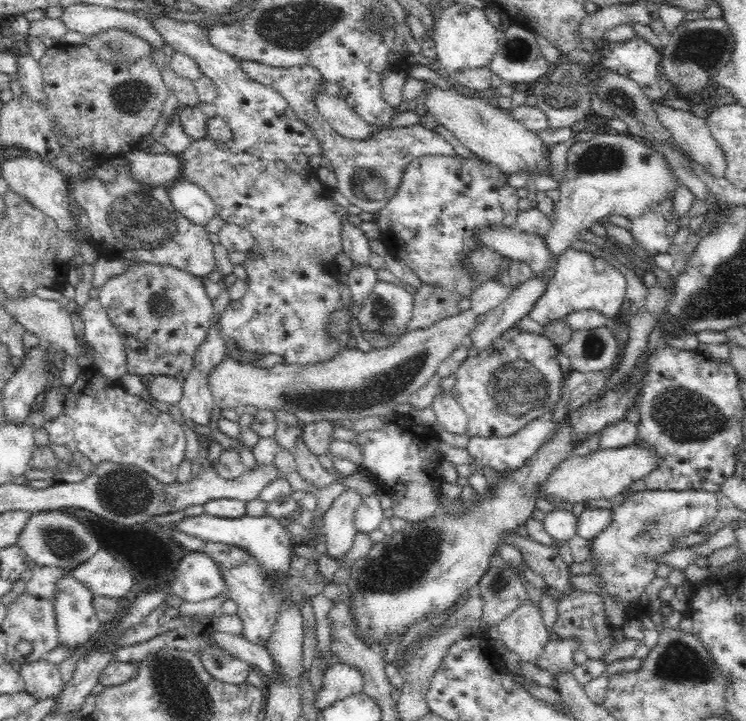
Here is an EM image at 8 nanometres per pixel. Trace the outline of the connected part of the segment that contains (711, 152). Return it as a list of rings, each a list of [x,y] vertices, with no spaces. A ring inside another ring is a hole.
[[[660,102],[653,108],[662,126],[670,131],[673,140],[691,160],[710,176],[726,179],[726,155],[710,132],[706,119],[690,110],[667,108]]]

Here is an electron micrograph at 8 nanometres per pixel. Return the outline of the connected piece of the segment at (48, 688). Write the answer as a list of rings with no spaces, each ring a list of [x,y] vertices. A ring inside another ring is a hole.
[[[46,658],[19,663],[19,674],[25,682],[26,691],[38,700],[57,695],[63,690],[60,667]]]

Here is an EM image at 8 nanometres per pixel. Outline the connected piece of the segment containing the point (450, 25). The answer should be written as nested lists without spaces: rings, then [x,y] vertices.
[[[454,3],[442,11],[431,37],[435,42],[437,62],[441,64],[449,78],[455,78],[458,72],[464,72],[468,68],[472,70],[489,66],[497,51],[499,32],[488,21],[485,10]]]

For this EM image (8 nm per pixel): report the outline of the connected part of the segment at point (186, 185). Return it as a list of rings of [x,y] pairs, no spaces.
[[[176,180],[168,185],[166,193],[174,208],[194,224],[204,226],[211,218],[217,216],[211,196],[194,183]]]

